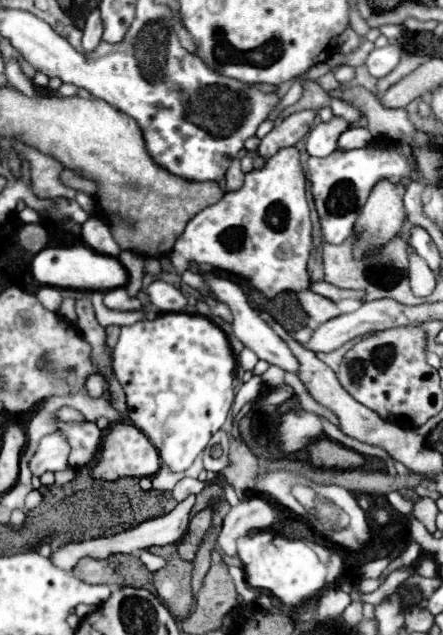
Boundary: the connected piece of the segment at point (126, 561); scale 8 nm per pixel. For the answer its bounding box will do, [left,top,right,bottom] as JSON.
[73,554,153,588]

